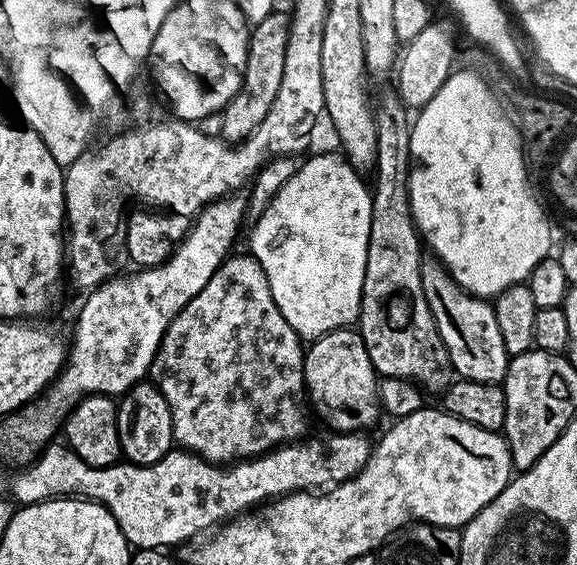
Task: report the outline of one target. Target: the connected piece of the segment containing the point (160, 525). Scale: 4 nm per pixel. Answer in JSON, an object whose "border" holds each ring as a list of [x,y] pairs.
{"border":[[[332,431],[328,435],[309,434],[283,447],[273,447],[265,455],[255,459],[242,459],[231,466],[209,463],[191,451],[173,449],[162,456],[157,463],[137,467],[135,463],[121,461],[113,467],[91,467],[71,448],[60,441],[53,441],[36,456],[31,465],[25,466],[16,483],[16,495],[21,504],[41,503],[57,497],[80,497],[101,503],[118,521],[118,529],[126,537],[129,545],[136,549],[173,549],[211,532],[217,525],[235,519],[253,510],[255,503],[263,504],[293,491],[305,489],[324,489],[354,477],[366,465],[373,444],[368,443],[367,434],[354,431]]]}

